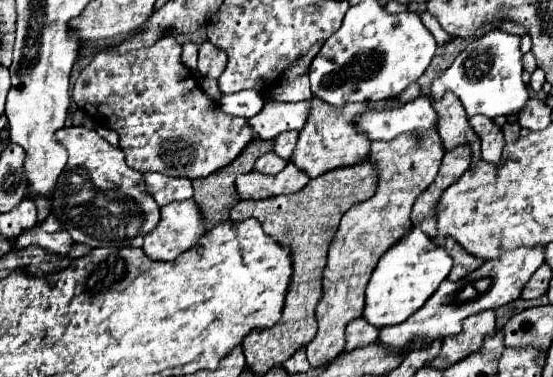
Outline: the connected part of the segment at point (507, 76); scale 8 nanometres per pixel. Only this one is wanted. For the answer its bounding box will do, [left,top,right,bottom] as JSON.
[430,29,530,119]

